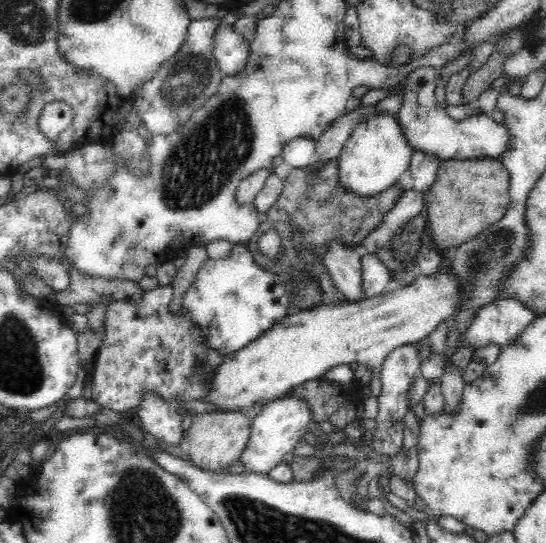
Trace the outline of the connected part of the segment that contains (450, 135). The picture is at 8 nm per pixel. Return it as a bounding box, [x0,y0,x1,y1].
[396,66,508,161]

